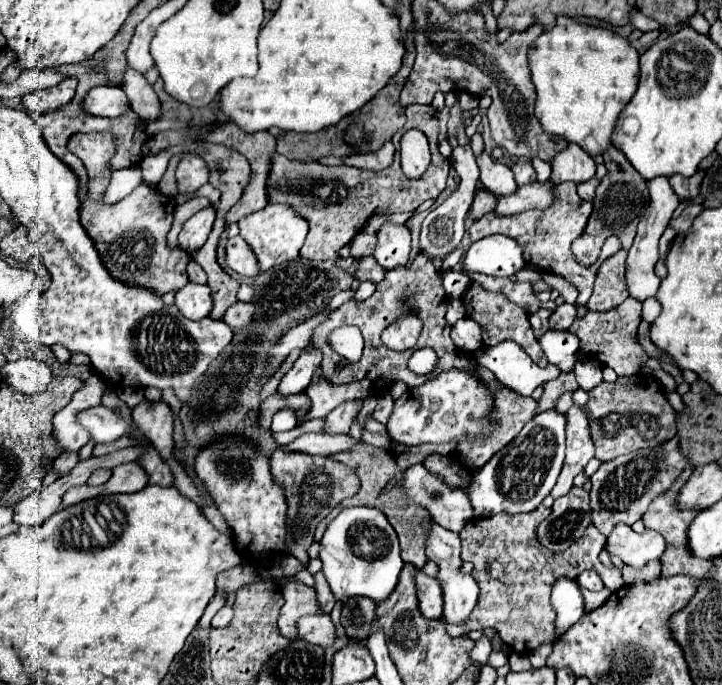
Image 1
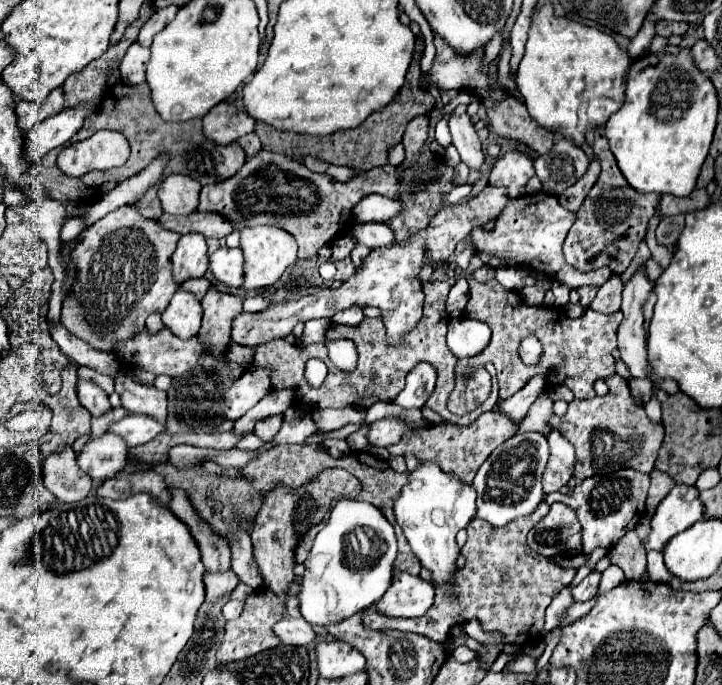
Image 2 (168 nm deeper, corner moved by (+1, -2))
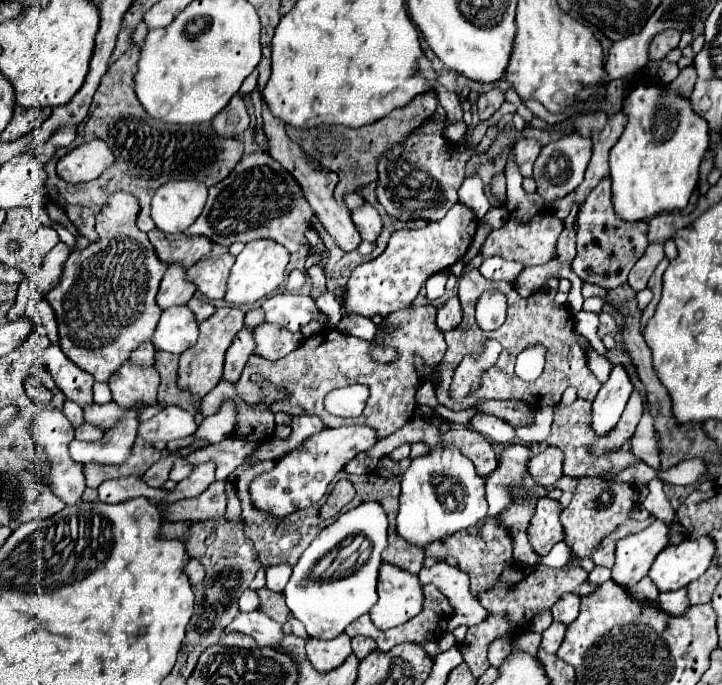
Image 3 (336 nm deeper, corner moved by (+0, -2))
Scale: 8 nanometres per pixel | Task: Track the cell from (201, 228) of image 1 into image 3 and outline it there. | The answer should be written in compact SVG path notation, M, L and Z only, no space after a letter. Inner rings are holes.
M172 263L160 283L156 301L160 303L160 309L168 309L172 305L186 305L194 293L196 287L188 281L186 269L180 263Z

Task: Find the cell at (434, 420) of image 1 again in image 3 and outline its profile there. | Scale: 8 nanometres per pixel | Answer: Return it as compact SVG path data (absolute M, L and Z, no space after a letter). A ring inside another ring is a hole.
M346 425L336 429L324 429L312 437L308 437L298 449L280 457L276 467L260 477L256 477L250 485L252 501L258 509L270 511L274 517L286 517L296 509L310 507L324 493L334 475L344 469L344 465L356 457L360 451L368 451L378 441L376 429L368 425Z

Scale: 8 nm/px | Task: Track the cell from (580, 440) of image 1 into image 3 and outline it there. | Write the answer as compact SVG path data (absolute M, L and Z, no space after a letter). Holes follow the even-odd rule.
M546 447L538 455L534 455L528 469L536 485L548 487L558 483L564 477L562 461L564 461L564 453L558 447Z

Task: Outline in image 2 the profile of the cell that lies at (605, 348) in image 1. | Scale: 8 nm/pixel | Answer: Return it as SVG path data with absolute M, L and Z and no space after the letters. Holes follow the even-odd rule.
M467 275L467 283L469 283L471 299L465 307L465 317L487 323L493 335L489 347L483 353L469 359L459 359L457 365L491 361L497 369L499 399L511 397L513 393L523 389L525 383L535 375L543 375L547 387L555 387L555 385L569 387L571 391L575 391L575 399L591 399L595 397L595 389L593 389L595 381L615 373L615 359L611 351L617 349L617 327L623 319L621 311L603 315L587 309L583 317L571 319L565 313L561 313L557 307L527 305L517 291L503 289L495 279L481 283L473 279L473 275ZM525 335L537 335L541 341L545 341L545 357L541 365L525 367L521 363L517 355L517 347Z

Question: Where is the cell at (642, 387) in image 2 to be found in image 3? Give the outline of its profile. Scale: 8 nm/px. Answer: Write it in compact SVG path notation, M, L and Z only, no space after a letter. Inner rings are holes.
M634 391L634 393L630 395L628 405L626 405L626 409L624 409L618 425L614 427L614 431L612 431L608 437L596 441L596 443L590 447L590 451L596 453L596 455L602 455L604 451L620 449L622 443L624 443L628 437L634 435L640 417L642 417L642 397L640 397L638 391Z

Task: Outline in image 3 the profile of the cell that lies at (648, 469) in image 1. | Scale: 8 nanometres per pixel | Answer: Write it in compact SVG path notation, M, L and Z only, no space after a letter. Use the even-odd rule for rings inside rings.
M582 477L578 481L578 487L574 491L570 505L562 511L562 517L560 517L564 525L564 533L566 533L564 539L572 545L578 557L590 559L592 553L600 547L602 539L630 519L634 505L636 505L634 489L630 487L630 483L606 481L602 477Z

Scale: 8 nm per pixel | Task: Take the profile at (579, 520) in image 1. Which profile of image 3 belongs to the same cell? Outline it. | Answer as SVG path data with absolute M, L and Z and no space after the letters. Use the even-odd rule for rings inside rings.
M550 497L538 499L536 513L528 525L528 539L530 539L530 545L538 551L538 555L548 555L554 543L564 539L560 513L562 513L560 501Z

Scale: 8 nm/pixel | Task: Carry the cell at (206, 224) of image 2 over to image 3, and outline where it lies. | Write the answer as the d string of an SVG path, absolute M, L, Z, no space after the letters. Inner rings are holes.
M160 229L148 231L148 239L156 247L156 253L160 255L160 259L164 259L166 263L180 261L184 267L194 265L204 255L208 255L214 247L214 243L204 235L194 235L194 237L184 233L172 235Z

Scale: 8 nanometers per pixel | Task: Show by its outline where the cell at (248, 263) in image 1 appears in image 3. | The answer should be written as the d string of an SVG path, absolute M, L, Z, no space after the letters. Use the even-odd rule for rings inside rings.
M212 255L204 257L194 263L186 273L188 279L198 287L198 293L206 299L222 299L226 293L226 283L230 277L234 257L226 255Z

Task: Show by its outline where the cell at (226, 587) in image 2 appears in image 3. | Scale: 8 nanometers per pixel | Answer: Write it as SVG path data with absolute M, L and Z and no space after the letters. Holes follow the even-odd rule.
M190 559L190 563L186 565L186 575L190 575L192 585L198 585L200 581L204 581L204 567L200 565L200 561Z

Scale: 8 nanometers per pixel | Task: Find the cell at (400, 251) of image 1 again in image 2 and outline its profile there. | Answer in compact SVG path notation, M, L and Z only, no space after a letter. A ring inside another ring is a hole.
M375 221L355 225L353 235L355 235L355 239L357 239L359 243L367 245L369 249L385 247L385 245L389 245L389 243L395 241L393 231L389 229L389 225L387 225L387 223L375 223Z

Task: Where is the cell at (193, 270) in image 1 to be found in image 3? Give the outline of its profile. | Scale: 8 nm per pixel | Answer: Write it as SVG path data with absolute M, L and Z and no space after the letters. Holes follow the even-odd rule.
M192 297L192 299L188 301L188 307L196 313L198 321L208 319L208 315L212 315L212 311L216 309L214 303L210 303L210 301L206 301L206 299L200 299L200 297Z

